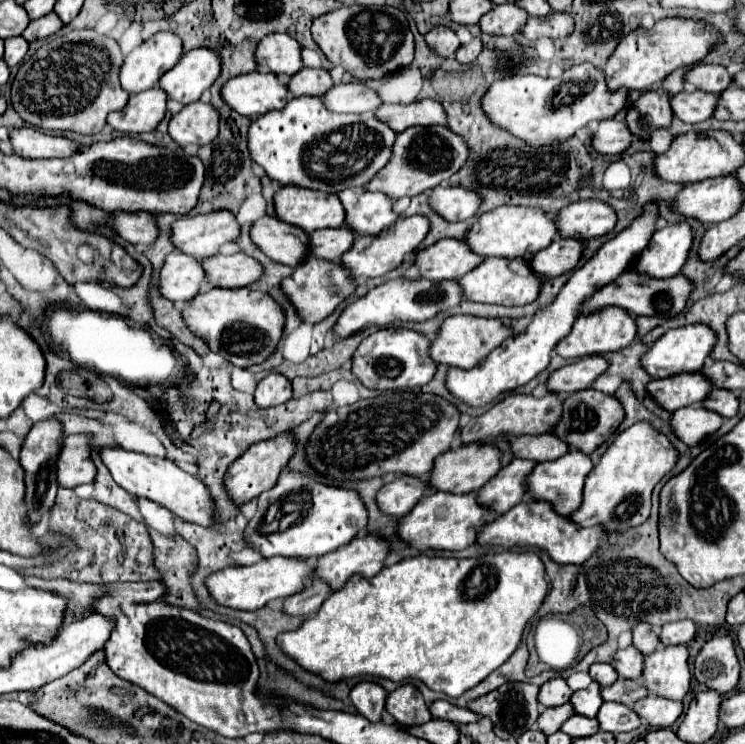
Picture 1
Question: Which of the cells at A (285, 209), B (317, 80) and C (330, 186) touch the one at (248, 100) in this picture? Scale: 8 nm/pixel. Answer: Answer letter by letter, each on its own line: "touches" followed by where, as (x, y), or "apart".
A: apart
B: touches (288, 89)
C: touches (273, 109)

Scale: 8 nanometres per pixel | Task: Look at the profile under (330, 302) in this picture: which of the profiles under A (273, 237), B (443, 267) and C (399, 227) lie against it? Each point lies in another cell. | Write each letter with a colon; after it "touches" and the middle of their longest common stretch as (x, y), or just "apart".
A: touches (303, 261)
B: apart
C: touches (346, 269)

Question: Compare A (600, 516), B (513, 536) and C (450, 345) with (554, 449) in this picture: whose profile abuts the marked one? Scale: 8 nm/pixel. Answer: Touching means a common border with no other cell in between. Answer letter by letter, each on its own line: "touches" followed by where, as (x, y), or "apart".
A: apart
B: apart
C: apart

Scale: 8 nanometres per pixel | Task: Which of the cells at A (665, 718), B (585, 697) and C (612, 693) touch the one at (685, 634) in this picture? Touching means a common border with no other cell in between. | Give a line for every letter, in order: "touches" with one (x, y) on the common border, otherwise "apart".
A: apart
B: apart
C: apart

